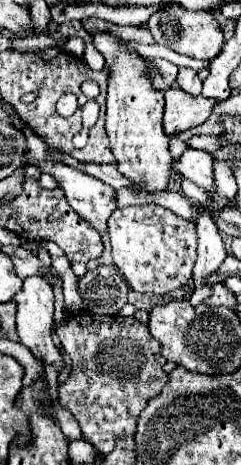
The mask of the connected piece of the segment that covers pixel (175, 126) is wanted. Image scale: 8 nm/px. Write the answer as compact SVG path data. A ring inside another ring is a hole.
M173 86L165 90L165 116L163 116L163 128L165 134L175 134L189 130L193 126L203 124L217 100L209 100L205 96L189 96L189 92Z

